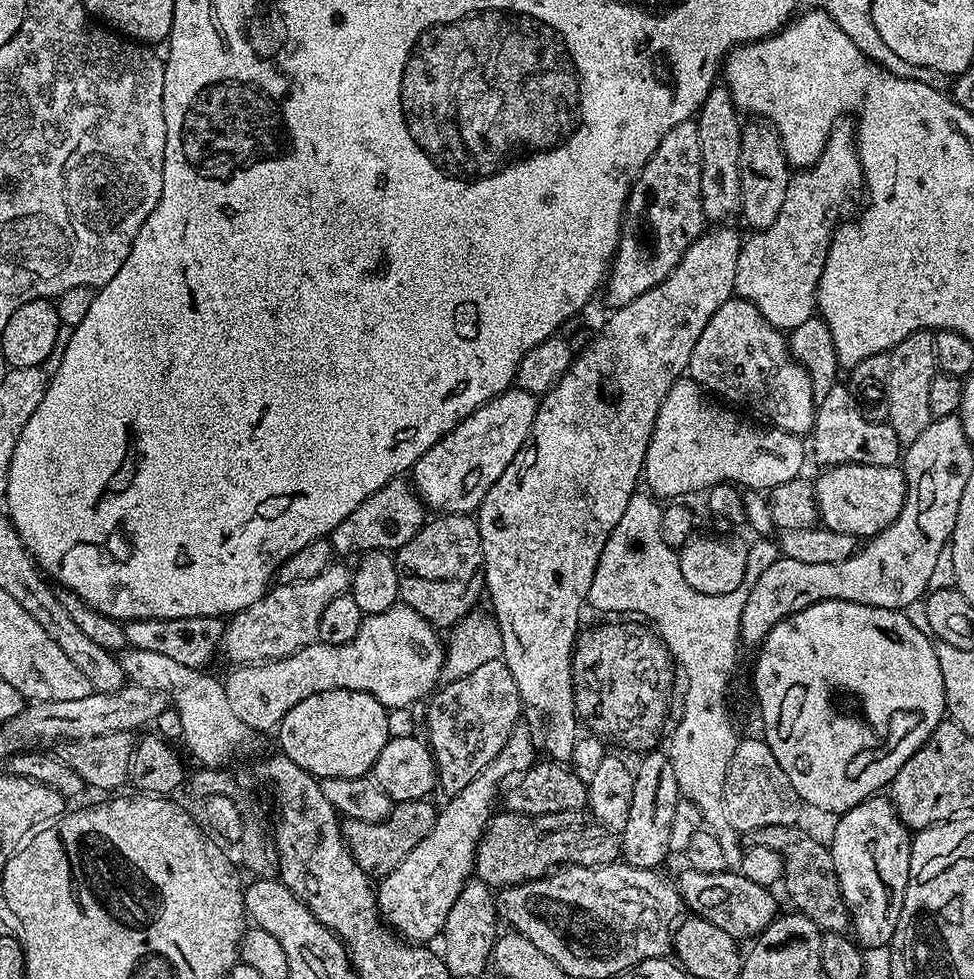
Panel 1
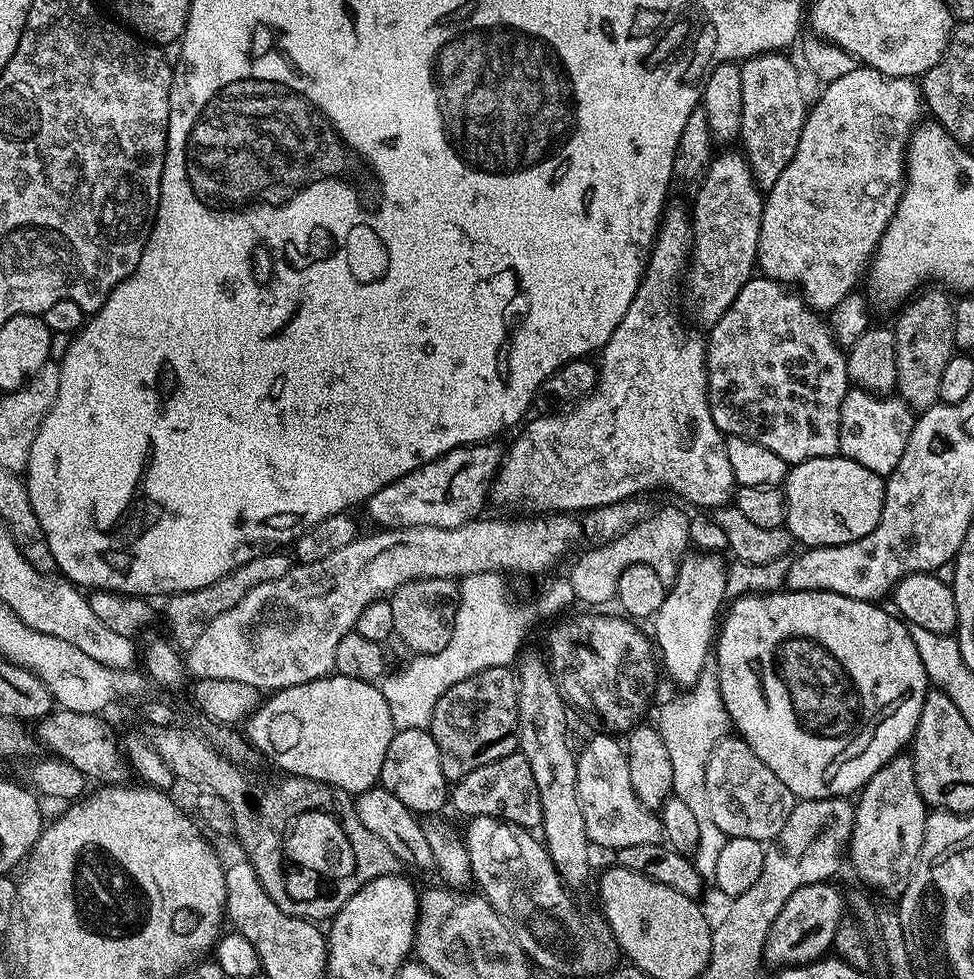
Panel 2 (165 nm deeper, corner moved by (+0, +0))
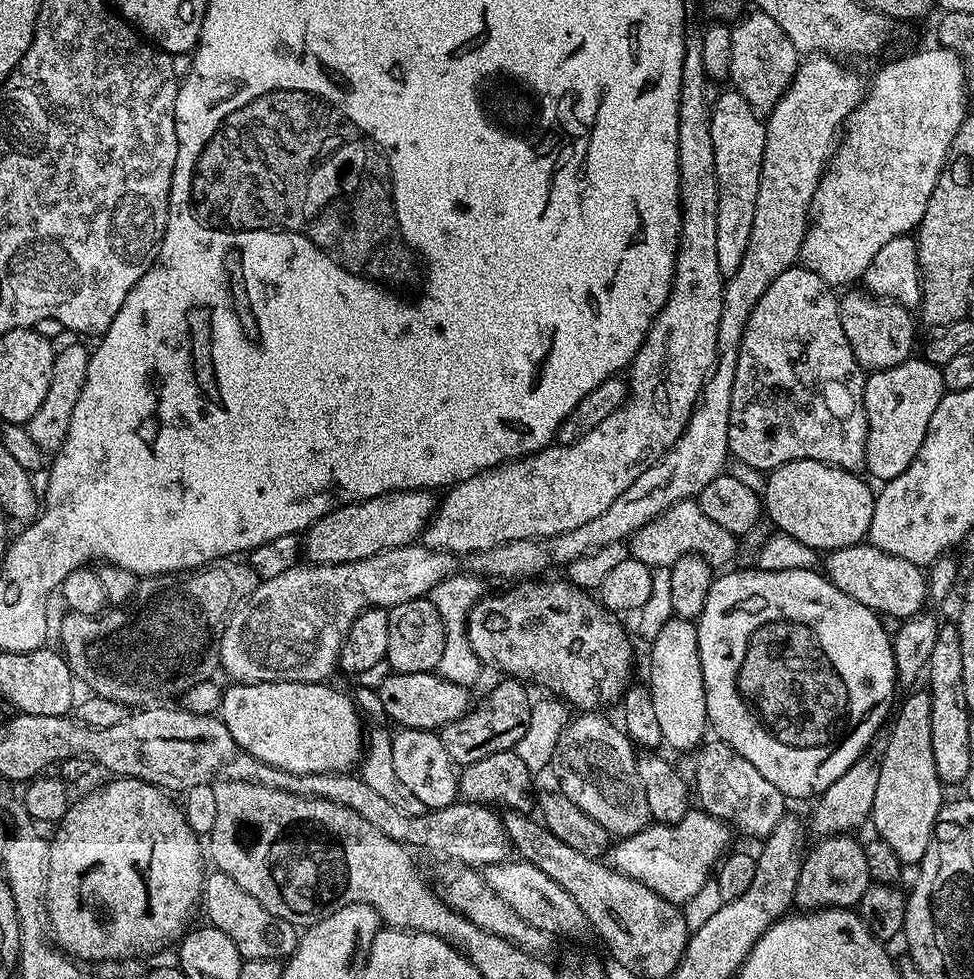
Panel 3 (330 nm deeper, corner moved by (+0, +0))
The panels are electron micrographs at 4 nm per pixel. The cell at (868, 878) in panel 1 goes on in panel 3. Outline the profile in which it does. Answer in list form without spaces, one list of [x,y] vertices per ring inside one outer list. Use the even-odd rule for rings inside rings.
[[[927,691],[912,692],[902,700],[891,721],[892,733],[886,736],[888,745],[882,758],[882,774],[878,774],[878,790],[874,794],[870,824],[876,827],[875,835],[894,850],[901,865],[916,866],[930,846],[932,831],[936,828],[936,819],[946,803],[946,797],[938,770],[934,770],[934,746],[930,742],[930,698]]]

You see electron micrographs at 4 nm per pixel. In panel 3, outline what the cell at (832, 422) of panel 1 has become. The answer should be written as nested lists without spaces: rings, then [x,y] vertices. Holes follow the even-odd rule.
[[[910,358],[898,366],[890,366],[890,370],[871,373],[865,379],[868,433],[864,468],[873,481],[887,482],[898,478],[898,474],[914,462],[918,450],[922,450],[926,426],[930,426],[930,418],[934,418],[934,410],[938,410],[938,402],[945,391],[943,371],[923,358]]]

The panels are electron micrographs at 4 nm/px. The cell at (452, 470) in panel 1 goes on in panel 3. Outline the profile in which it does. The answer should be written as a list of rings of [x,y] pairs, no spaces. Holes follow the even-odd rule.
[[[432,490],[385,492],[384,495],[369,500],[357,500],[355,504],[341,504],[307,529],[302,540],[303,555],[308,556],[307,559],[313,564],[341,564],[365,560],[387,548],[417,543],[423,537],[424,529],[428,527],[432,517],[436,515],[437,507],[438,496]]]

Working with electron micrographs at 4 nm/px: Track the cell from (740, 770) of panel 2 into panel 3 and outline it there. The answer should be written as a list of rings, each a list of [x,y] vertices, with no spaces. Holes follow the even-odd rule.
[[[709,739],[696,754],[694,796],[695,799],[696,796],[700,799],[699,807],[708,815],[724,821],[735,831],[737,828],[738,831],[757,838],[769,836],[774,826],[778,826],[780,819],[786,815],[786,798],[780,793],[778,786],[762,778],[762,774],[758,774],[758,770],[754,770],[754,766],[750,766],[750,762],[742,758],[742,754],[718,739]]]

